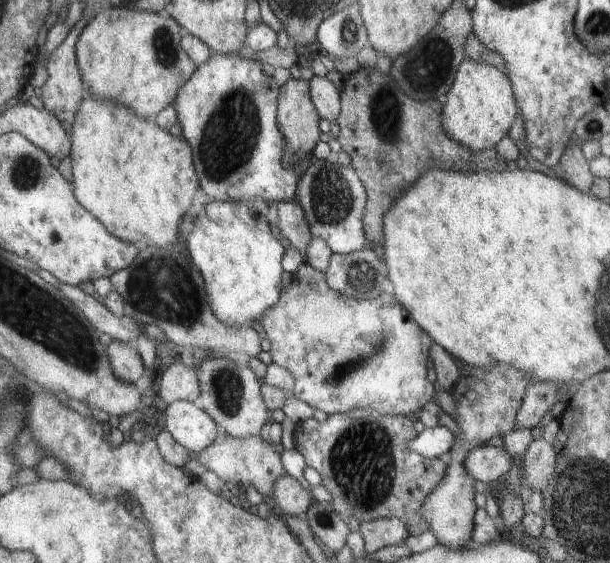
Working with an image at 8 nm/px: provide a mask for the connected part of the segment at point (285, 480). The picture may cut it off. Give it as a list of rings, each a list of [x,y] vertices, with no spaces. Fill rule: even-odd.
[[[289,474],[278,481],[272,497],[284,511],[284,515],[292,517],[303,517],[313,503],[309,494],[302,489],[302,485]]]

